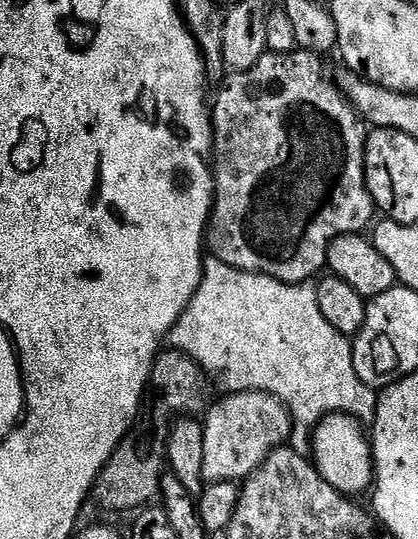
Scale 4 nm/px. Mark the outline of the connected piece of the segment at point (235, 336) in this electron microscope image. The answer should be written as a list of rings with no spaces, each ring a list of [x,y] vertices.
[[[213,257],[207,258],[202,265],[202,280],[192,297],[192,301],[184,309],[184,313],[176,321],[176,325],[170,331],[168,343],[175,351],[182,351],[188,357],[192,357],[206,374],[207,380],[214,383],[222,390],[222,393],[233,393],[236,391],[263,391],[269,395],[274,395],[285,403],[286,410],[290,412],[290,422],[292,424],[292,446],[300,454],[309,456],[312,451],[312,436],[314,428],[318,422],[326,415],[350,415],[353,419],[361,421],[363,424],[370,425],[374,421],[379,392],[373,387],[364,385],[360,381],[360,373],[356,373],[354,364],[354,348],[351,340],[342,335],[324,318],[324,313],[320,313],[320,301],[318,300],[317,290],[310,283],[281,283],[278,279],[273,279],[271,275],[257,275],[251,271],[241,271],[232,265],[224,265],[224,261]]]

